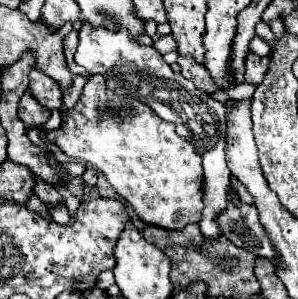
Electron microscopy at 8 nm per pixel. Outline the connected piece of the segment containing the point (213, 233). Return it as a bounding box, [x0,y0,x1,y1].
[75,20,231,238]

